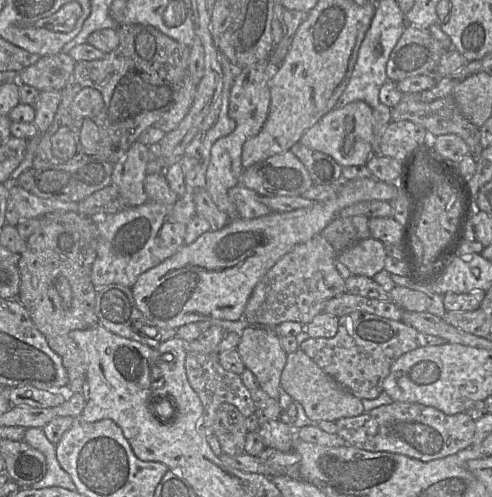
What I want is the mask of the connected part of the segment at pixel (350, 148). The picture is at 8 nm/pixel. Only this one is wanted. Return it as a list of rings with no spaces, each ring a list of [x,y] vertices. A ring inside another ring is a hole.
[[[355,101],[342,108],[334,108],[325,114],[315,125],[306,130],[300,142],[313,150],[331,156],[341,167],[366,165],[373,153],[373,108],[364,101]]]

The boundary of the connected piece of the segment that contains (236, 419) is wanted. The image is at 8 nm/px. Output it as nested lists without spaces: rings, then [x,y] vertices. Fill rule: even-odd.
[[[229,403],[221,404],[215,415],[214,434],[223,453],[236,456],[245,452],[247,436],[246,418],[238,408]]]

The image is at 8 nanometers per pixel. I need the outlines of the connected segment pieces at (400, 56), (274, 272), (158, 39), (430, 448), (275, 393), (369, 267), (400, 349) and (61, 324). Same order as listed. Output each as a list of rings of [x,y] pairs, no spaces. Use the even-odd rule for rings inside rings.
[[[406,26],[386,64],[389,80],[397,83],[406,78],[432,74],[446,52],[429,30]]]
[[[322,234],[314,236],[307,242],[296,245],[291,251],[281,257],[256,285],[249,298],[244,319],[250,324],[278,326],[286,321],[310,323],[313,318],[324,311],[327,301],[346,292],[345,279],[335,266],[336,251]]]
[[[122,24],[117,25],[119,36],[119,45],[116,49],[106,54],[102,59],[92,61],[76,62],[73,73],[67,84],[60,91],[61,102],[56,111],[54,120],[47,131],[41,133],[39,145],[37,147],[32,168],[46,168],[50,165],[65,163],[68,160],[59,159],[52,152],[52,136],[61,126],[67,126],[75,138],[78,156],[90,156],[106,162],[115,164],[121,161],[130,146],[138,141],[143,131],[154,127],[160,117],[167,112],[176,102],[177,97],[182,89],[184,78],[189,74],[188,60],[190,47],[185,46],[169,36],[162,33],[157,28],[143,24]],[[86,87],[95,88],[103,97],[103,108],[101,112],[91,117],[100,130],[100,141],[96,150],[85,150],[80,144],[80,131],[84,119],[73,119],[70,114],[70,107],[75,96]]]
[[[393,402],[335,422],[337,434],[348,446],[370,452],[402,454],[421,461],[445,458],[466,449],[473,444],[475,432],[475,421],[464,412],[447,415],[433,407],[409,402]]]
[[[254,327],[245,328],[241,333],[237,352],[245,367],[255,375],[260,388],[278,401],[287,353],[276,332]]]
[[[372,237],[363,239],[337,254],[353,275],[373,278],[384,269],[387,254],[384,244]]]
[[[354,311],[339,317],[338,331],[333,338],[308,338],[299,344],[299,349],[354,396],[372,400],[383,392],[383,383],[392,364],[403,354],[419,347],[418,333],[403,321]]]
[[[57,211],[39,218],[39,227],[26,239],[26,248],[18,257],[20,272],[20,289],[18,300],[27,309],[37,329],[45,336],[50,348],[61,358],[68,375],[67,387],[76,393],[87,392],[87,369],[83,354],[70,333],[74,330],[86,330],[99,324],[95,311],[96,288],[92,283],[92,265],[97,255],[97,229],[96,221],[77,212]],[[65,277],[70,283],[73,299],[70,306],[65,306],[55,288],[55,280]]]

